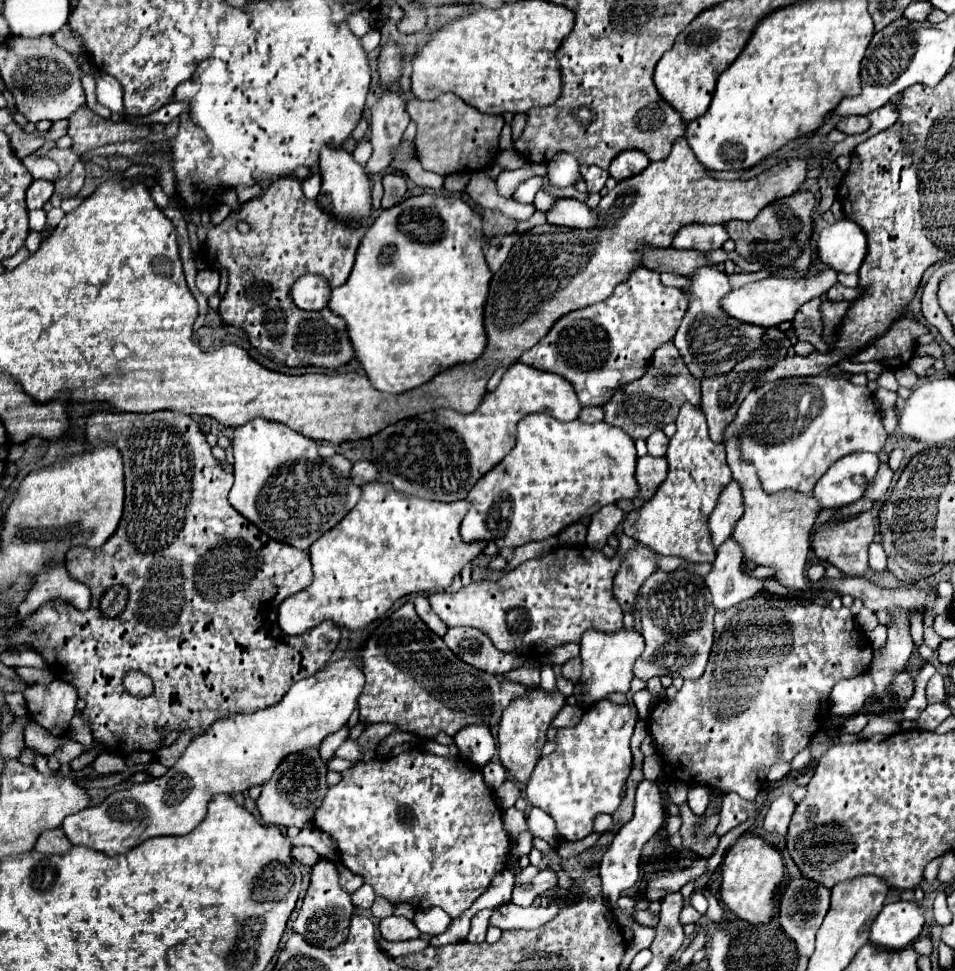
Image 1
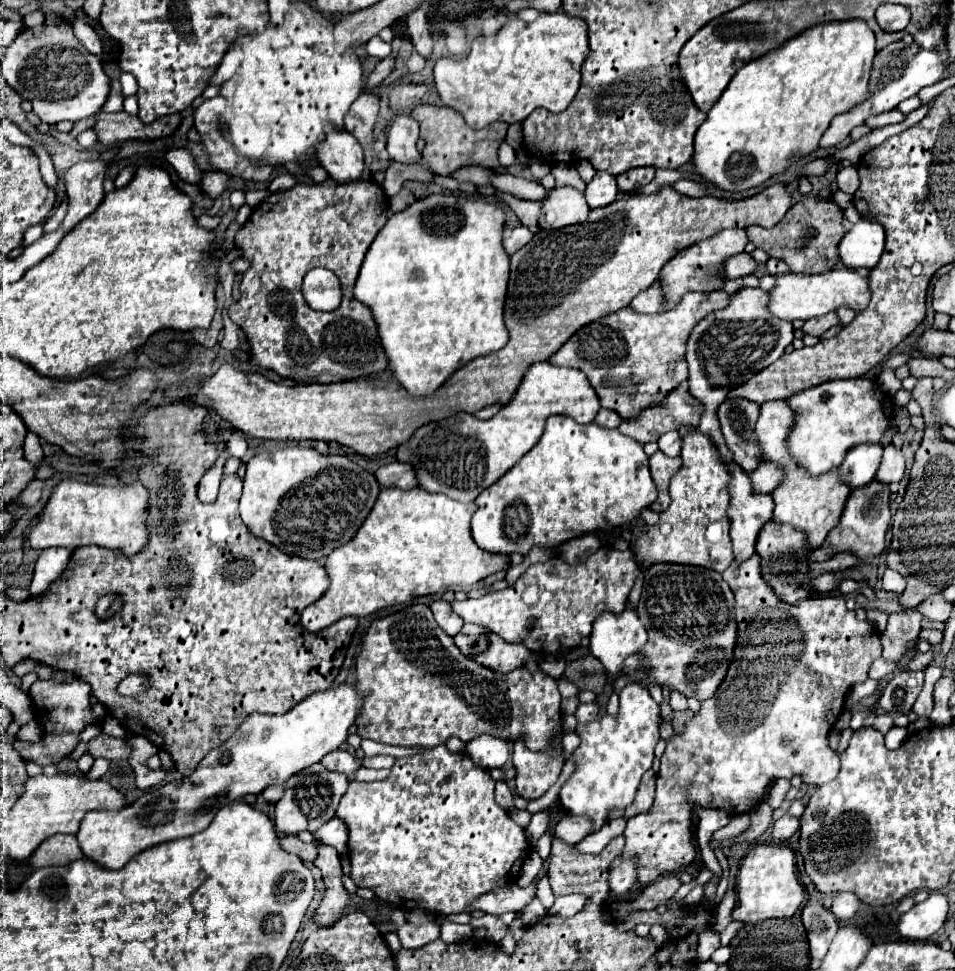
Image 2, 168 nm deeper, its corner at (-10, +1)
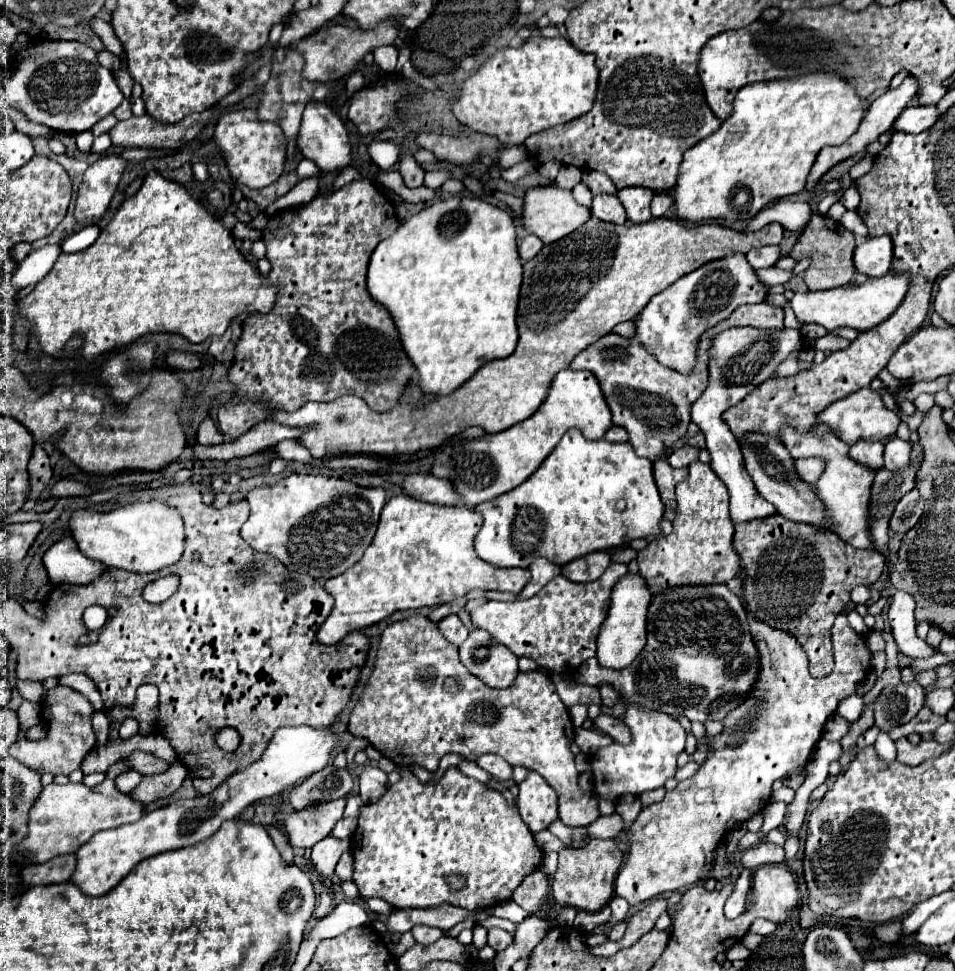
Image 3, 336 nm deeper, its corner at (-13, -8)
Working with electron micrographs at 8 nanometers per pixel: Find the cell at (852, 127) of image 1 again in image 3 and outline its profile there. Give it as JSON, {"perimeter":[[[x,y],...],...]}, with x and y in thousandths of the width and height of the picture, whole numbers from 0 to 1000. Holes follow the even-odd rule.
{"perimeter":[[[950,110],[943,120],[939,120],[939,125],[935,127],[937,135],[948,135],[948,137],[964,137],[973,131],[977,131],[977,127],[981,125],[983,116],[979,110]]]}

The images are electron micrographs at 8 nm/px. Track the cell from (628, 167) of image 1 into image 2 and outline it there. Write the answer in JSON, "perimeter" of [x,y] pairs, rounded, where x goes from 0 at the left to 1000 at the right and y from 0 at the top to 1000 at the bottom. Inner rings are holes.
{"perimeter":[[[662,173],[660,177],[653,177],[645,183],[647,194],[655,200],[660,198],[668,198],[672,192],[676,192],[683,183],[685,183],[687,175],[685,173]]]}

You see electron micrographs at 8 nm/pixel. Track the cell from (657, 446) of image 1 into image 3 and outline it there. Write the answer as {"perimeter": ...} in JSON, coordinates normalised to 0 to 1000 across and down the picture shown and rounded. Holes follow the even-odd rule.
{"perimeter":[[[715,458],[715,460],[711,460],[709,464],[705,464],[698,475],[701,475],[705,481],[719,481],[724,475],[730,475],[730,469],[732,469],[732,462],[730,462],[730,460]]]}

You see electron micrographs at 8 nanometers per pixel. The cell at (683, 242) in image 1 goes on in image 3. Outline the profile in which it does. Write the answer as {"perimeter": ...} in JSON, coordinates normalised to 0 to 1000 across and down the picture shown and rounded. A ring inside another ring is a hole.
{"perimeter":[[[763,261],[763,265],[757,265],[757,267],[749,267],[749,269],[742,269],[738,271],[736,275],[728,277],[726,281],[719,281],[715,285],[711,285],[707,291],[703,291],[696,300],[688,302],[680,312],[677,316],[669,322],[667,326],[667,343],[665,347],[669,349],[671,355],[675,355],[682,364],[686,364],[686,368],[698,376],[698,378],[705,378],[713,384],[721,384],[721,380],[726,378],[726,372],[728,372],[728,357],[730,357],[730,351],[732,351],[732,345],[747,337],[749,333],[761,329],[774,314],[780,314],[780,312],[797,312],[801,308],[801,300],[803,296],[799,291],[795,291],[795,287],[791,285],[791,279],[788,275],[782,271],[780,263],[778,261]]]}

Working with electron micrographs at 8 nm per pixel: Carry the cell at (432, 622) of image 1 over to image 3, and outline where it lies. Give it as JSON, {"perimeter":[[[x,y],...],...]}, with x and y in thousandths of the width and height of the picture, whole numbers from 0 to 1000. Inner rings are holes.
{"perimeter":[[[476,631],[468,633],[468,635],[462,637],[458,644],[460,644],[460,650],[466,654],[466,658],[472,660],[472,662],[479,664],[479,666],[481,666],[481,664],[489,658],[489,654],[491,654],[491,648],[483,642],[483,637],[481,637]]]}

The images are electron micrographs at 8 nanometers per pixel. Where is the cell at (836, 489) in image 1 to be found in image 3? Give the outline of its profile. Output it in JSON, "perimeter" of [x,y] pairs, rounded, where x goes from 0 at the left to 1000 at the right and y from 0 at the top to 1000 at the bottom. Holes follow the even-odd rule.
{"perimeter":[[[899,454],[897,458],[891,460],[891,473],[914,483],[914,485],[920,485],[925,483],[925,456],[916,454]]]}

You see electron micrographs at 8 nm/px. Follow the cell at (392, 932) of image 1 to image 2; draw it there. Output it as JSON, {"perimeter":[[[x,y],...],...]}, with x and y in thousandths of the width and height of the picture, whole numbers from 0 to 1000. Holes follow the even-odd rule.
{"perimeter":[[[450,947],[448,952],[442,952],[442,954],[434,954],[429,950],[425,950],[423,954],[417,956],[417,966],[419,966],[419,972],[421,976],[442,976],[450,970],[454,970],[459,964],[461,964],[461,952]]]}

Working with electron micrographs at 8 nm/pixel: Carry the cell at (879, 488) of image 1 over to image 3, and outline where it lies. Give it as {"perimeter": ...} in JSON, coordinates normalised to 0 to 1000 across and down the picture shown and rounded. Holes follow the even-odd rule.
{"perimeter":[[[937,450],[927,458],[927,483],[946,485],[952,475],[954,475],[954,456]]]}

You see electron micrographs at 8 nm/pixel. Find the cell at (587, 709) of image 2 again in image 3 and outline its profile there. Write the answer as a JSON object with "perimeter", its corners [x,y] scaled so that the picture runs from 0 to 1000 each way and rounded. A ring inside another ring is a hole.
{"perimeter":[[[629,734],[623,743],[621,743],[621,749],[623,751],[627,751],[627,753],[631,753],[631,755],[636,755],[636,757],[640,757],[644,763],[648,763],[648,765],[659,765],[659,751],[657,751],[657,747],[650,743],[650,740],[646,740],[646,738],[640,738],[640,736],[634,736],[634,734]]]}

